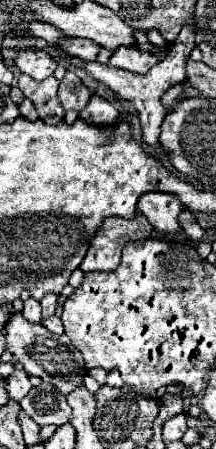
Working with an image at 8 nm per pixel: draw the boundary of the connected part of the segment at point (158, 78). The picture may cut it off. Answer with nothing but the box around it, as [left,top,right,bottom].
[86,24,194,146]

